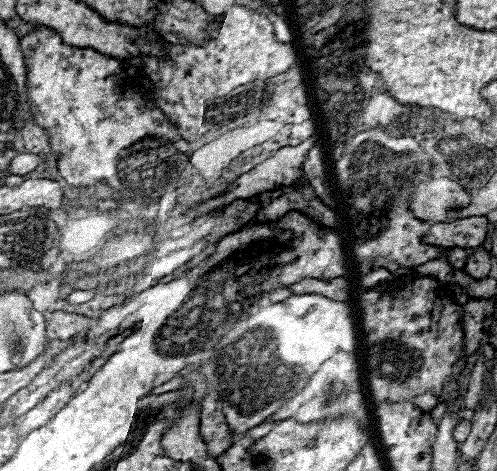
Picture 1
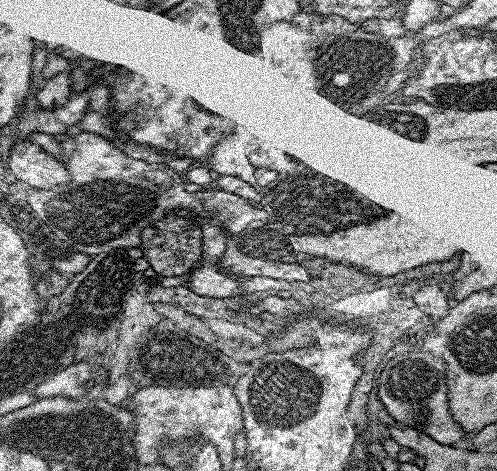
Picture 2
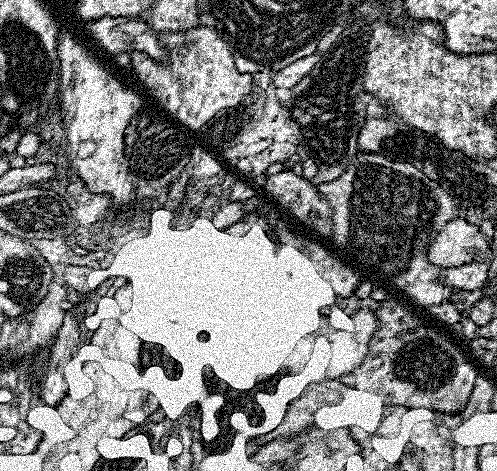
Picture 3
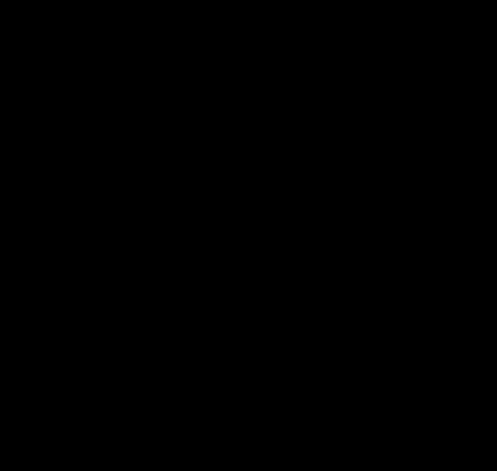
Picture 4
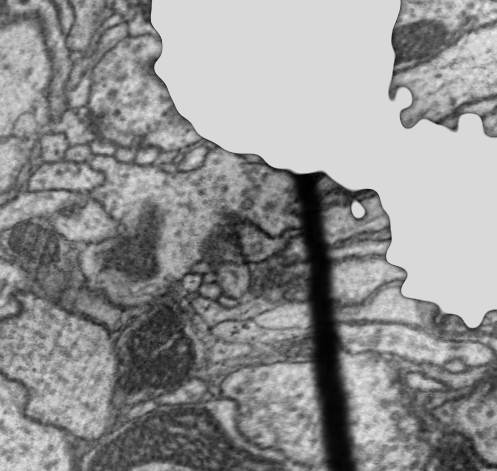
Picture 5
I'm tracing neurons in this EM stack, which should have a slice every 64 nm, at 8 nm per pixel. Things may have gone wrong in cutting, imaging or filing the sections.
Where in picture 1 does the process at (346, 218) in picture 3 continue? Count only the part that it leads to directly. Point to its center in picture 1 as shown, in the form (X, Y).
(361, 224)

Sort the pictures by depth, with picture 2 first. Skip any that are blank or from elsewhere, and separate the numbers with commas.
2, 3, 1, 5

